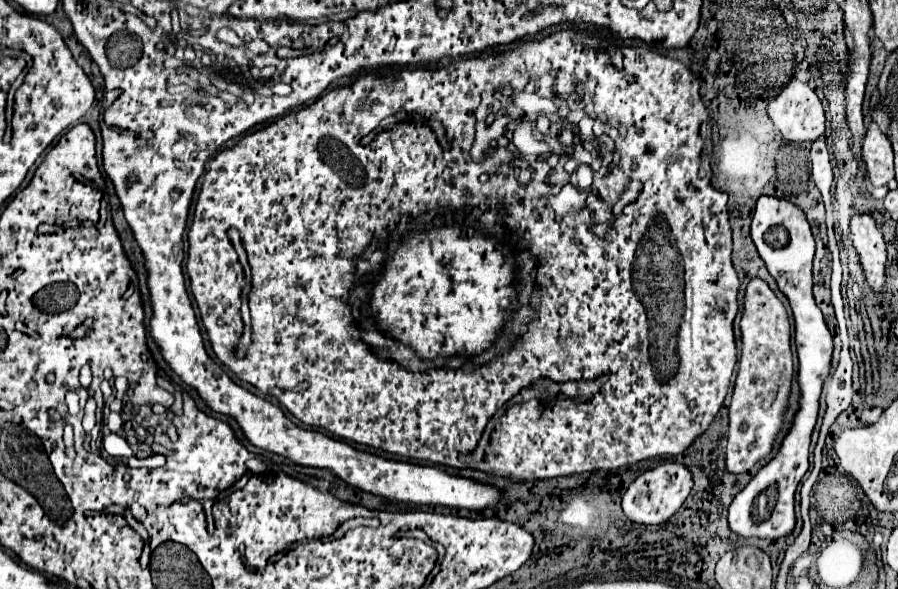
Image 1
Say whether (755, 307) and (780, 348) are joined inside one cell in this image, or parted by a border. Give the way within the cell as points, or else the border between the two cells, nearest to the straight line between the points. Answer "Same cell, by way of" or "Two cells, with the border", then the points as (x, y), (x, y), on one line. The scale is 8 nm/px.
Same cell, by way of (775, 340)

